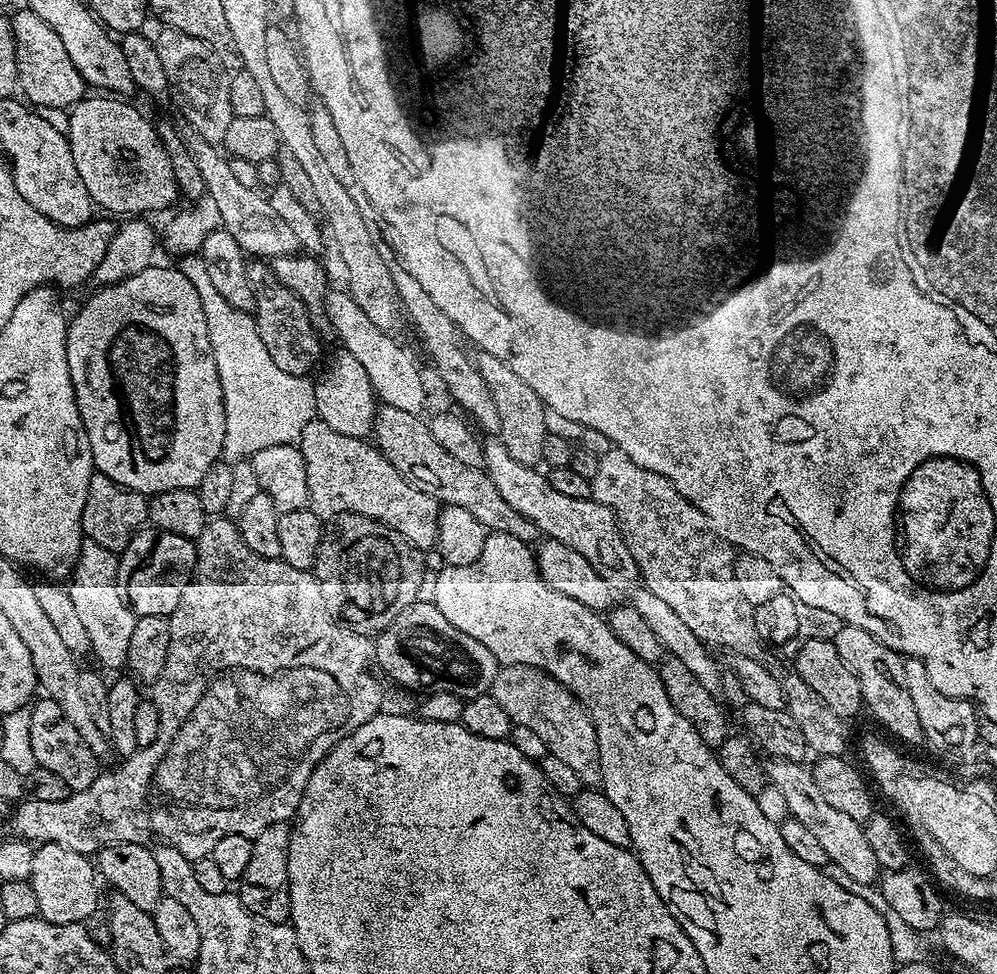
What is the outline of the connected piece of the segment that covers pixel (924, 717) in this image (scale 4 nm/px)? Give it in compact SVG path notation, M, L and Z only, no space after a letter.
M907 657L904 662L906 674L906 690L910 690L910 699L914 702L914 711L918 714L918 722L922 722L922 734L927 747L936 752L968 752L978 744L978 722L981 717L978 709L970 700L959 700L942 694L934 682L930 682L930 674L926 674L923 660Z

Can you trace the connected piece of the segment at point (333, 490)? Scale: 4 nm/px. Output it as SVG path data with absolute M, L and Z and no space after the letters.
M314 418L306 430L302 430L298 447L306 462L308 502L312 513L321 521L327 522L343 512L362 514L390 526L416 548L436 548L442 509L440 501L412 487L402 474L398 474L398 470L394 470L375 443L347 437L332 430L326 422Z

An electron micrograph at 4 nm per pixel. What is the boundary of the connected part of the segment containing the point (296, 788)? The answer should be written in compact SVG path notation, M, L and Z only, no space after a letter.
M228 518L209 519L202 534L195 541L196 569L192 572L192 581L186 586L178 606L168 617L170 626L170 650L166 654L166 666L162 674L151 685L150 699L156 705L160 725L158 738L145 748L137 748L134 755L117 763L111 770L104 770L97 775L96 781L81 792L73 792L70 798L62 802L38 802L23 799L11 809L10 825L21 841L33 845L57 844L66 846L66 850L74 850L85 854L99 853L108 841L128 842L133 839L135 832L149 828L163 843L174 846L190 861L211 857L214 845L226 838L226 834L242 834L249 838L262 834L266 826L283 824L295 817L298 806L302 802L302 794L306 790L306 782L310 782L310 774L358 726L370 722L382 708L384 696L380 693L380 684L376 681L374 671L375 643L365 633L353 632L352 629L341 626L332 619L322 602L322 590L315 575L309 570L298 570L285 560L271 560L254 554L242 542L239 527Z

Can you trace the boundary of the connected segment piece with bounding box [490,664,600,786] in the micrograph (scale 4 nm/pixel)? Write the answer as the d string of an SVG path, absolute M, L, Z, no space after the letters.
M505 664L497 672L492 683L491 696L496 699L498 706L510 714L513 724L518 726L530 726L542 742L546 742L549 753L561 762L566 762L578 774L581 785L596 786L600 784L600 755L598 754L598 734L592 719L588 717L588 711L577 700L576 695L566 686L562 686L553 676L548 676L541 668L531 668L525 664Z

